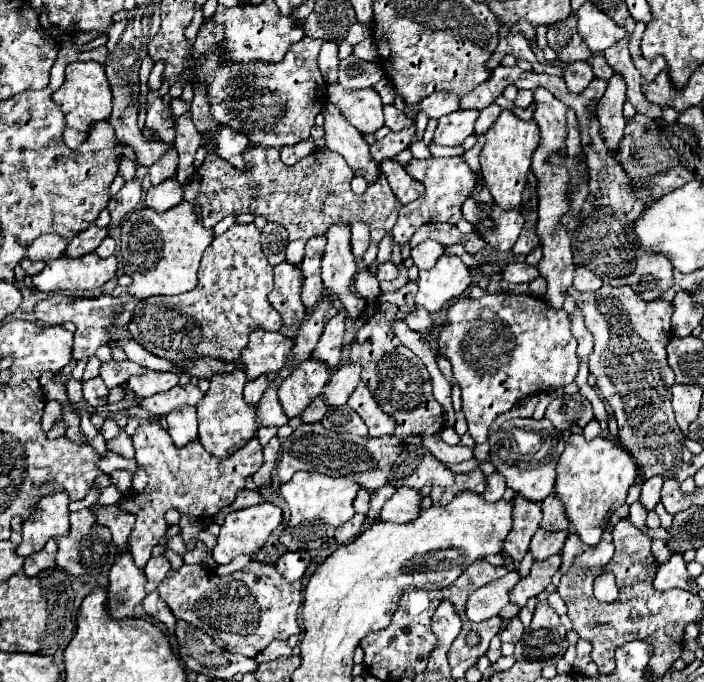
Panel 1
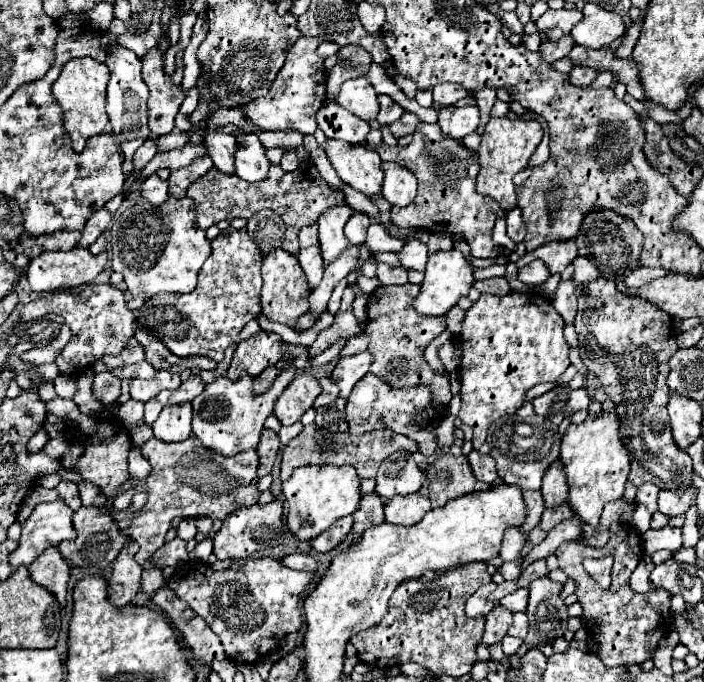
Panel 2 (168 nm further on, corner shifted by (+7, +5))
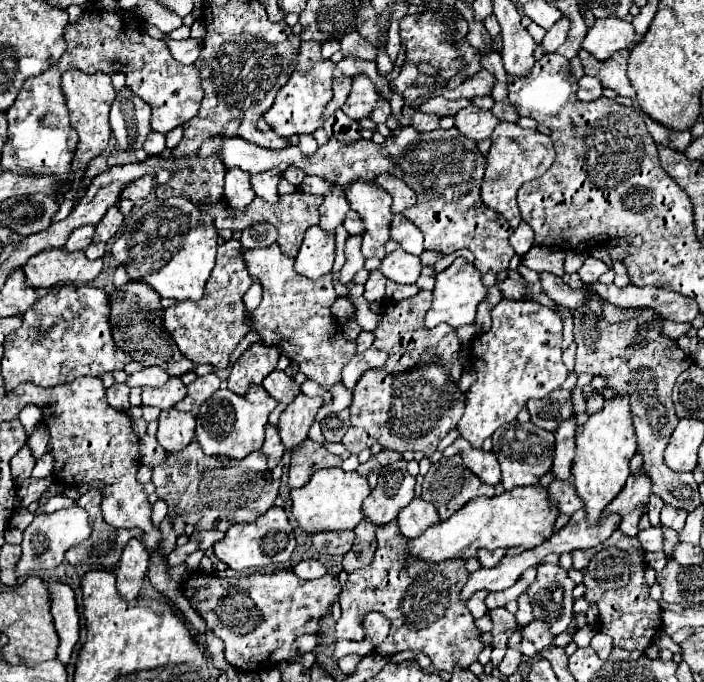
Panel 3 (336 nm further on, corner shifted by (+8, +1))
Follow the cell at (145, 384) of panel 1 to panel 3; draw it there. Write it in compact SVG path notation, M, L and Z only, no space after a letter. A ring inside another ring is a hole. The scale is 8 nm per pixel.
M170 377L170 381L162 387L144 387L142 389L142 403L152 405L158 409L170 409L186 395L186 385L178 377Z

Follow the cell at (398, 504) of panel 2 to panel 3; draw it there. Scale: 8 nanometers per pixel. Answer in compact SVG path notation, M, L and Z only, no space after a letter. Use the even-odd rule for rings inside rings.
M414 497L412 503L408 507L404 507L404 511L400 511L398 515L398 525L400 525L400 533L408 539L420 537L428 527L436 525L440 521L438 511L432 503Z

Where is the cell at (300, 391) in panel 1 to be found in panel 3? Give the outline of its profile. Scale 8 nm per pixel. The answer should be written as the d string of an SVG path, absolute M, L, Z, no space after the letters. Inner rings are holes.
M300 393L288 407L286 411L280 415L280 423L278 423L278 431L282 437L282 443L288 451L292 451L294 447L298 447L304 439L308 439L308 431L316 419L318 409L324 405L322 399L316 397L308 397L304 393Z

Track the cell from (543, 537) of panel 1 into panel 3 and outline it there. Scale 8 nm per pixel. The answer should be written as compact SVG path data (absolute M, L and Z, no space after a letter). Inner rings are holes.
M554 479L548 487L552 491L552 499L556 499L560 507L560 515L574 515L578 509L584 507L582 499L576 495L570 479Z

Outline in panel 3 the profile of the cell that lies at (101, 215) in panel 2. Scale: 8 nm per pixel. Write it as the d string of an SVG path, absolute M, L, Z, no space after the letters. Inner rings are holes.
M114 205L114 207L110 207L108 209L108 213L104 215L104 219L96 225L96 235L94 235L94 243L100 243L100 241L108 241L108 239L112 239L118 231L120 231L120 225L122 225L122 221L124 221L124 215L120 213L120 209L118 209L118 205Z

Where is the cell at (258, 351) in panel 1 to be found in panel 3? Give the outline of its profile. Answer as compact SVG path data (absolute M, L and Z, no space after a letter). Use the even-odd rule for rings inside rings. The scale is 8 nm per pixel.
M262 343L250 345L230 369L228 389L238 395L246 395L250 385L262 383L264 377L276 369L278 359L280 353L272 351L272 347L264 347Z

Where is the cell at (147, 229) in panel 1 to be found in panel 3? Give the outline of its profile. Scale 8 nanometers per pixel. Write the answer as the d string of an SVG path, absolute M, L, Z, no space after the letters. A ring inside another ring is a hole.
M184 197L150 199L124 219L124 227L126 231L112 245L112 255L118 263L126 263L132 279L140 279L152 285L162 297L176 301L198 301L204 295L218 247L218 229L210 215L204 215Z

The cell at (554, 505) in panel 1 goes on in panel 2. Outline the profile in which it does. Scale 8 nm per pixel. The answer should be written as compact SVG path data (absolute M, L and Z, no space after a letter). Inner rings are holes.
M555 461L553 467L549 467L549 471L545 473L545 479L543 479L543 487L541 487L541 493L543 493L543 501L545 501L545 507L551 509L551 507L559 507L561 503L565 503L567 499L567 483L565 483L565 475L561 471L561 463Z

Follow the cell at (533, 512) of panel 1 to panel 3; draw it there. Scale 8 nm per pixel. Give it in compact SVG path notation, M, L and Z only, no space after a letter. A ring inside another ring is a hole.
M478 549L476 551L476 559L480 561L482 567L496 567L500 563L500 559L506 555L506 549L496 549L496 551L488 551L488 549Z

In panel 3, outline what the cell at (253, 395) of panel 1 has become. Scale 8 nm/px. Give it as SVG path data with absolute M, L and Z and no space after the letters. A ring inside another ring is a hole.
M272 371L262 381L262 385L280 403L290 403L300 393L300 385L292 377L288 377L284 371Z

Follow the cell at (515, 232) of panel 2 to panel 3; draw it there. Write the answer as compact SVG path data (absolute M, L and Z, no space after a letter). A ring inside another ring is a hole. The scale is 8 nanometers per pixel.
M524 221L520 223L520 229L516 229L516 231L512 233L510 245L514 247L516 255L520 255L520 257L524 257L524 255L530 251L530 247L534 245L534 233L532 233L532 229L530 229Z

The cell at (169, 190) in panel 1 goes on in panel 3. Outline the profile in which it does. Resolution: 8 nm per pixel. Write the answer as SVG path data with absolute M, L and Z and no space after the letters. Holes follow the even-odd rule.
M144 175L132 183L128 183L124 187L124 191L120 193L122 199L132 199L132 201L140 201L140 199L146 199L150 195L150 191L154 189L154 177L150 175Z

